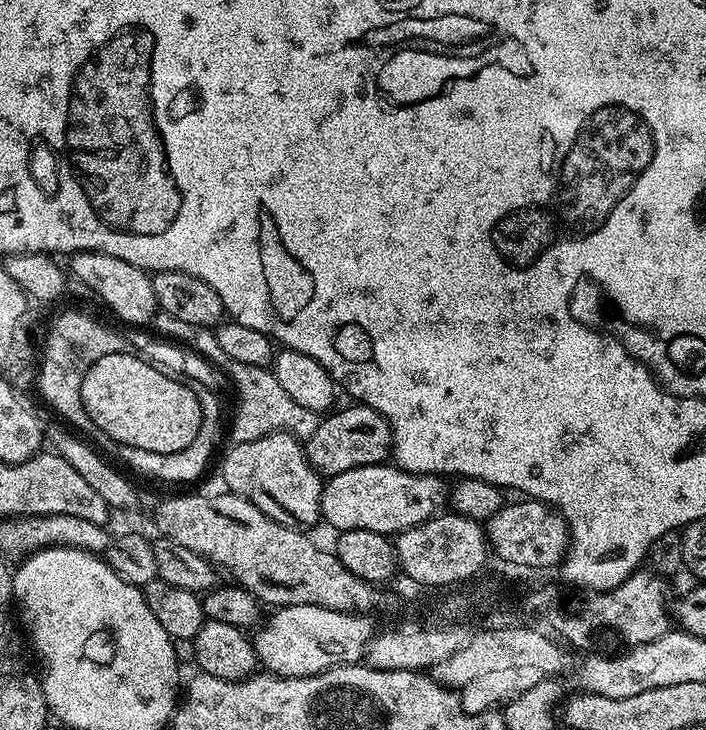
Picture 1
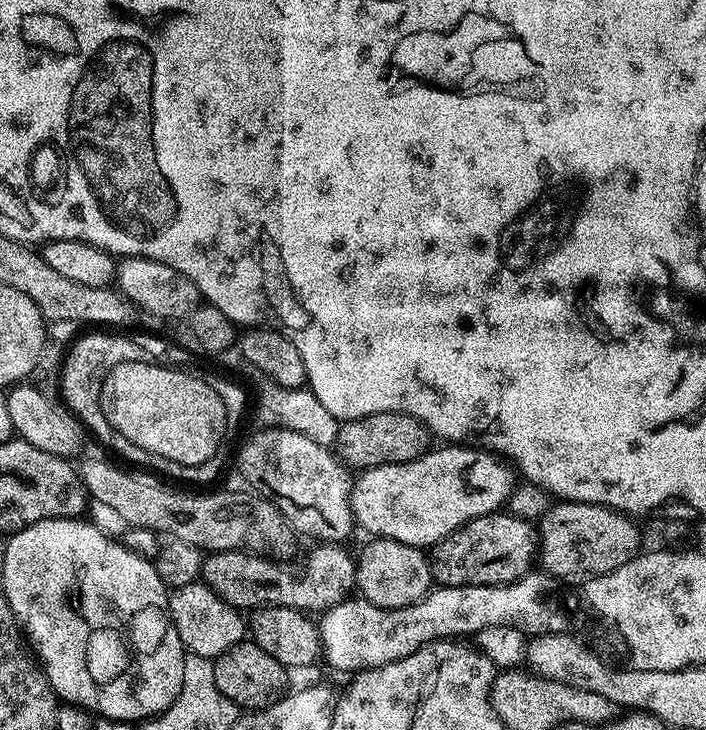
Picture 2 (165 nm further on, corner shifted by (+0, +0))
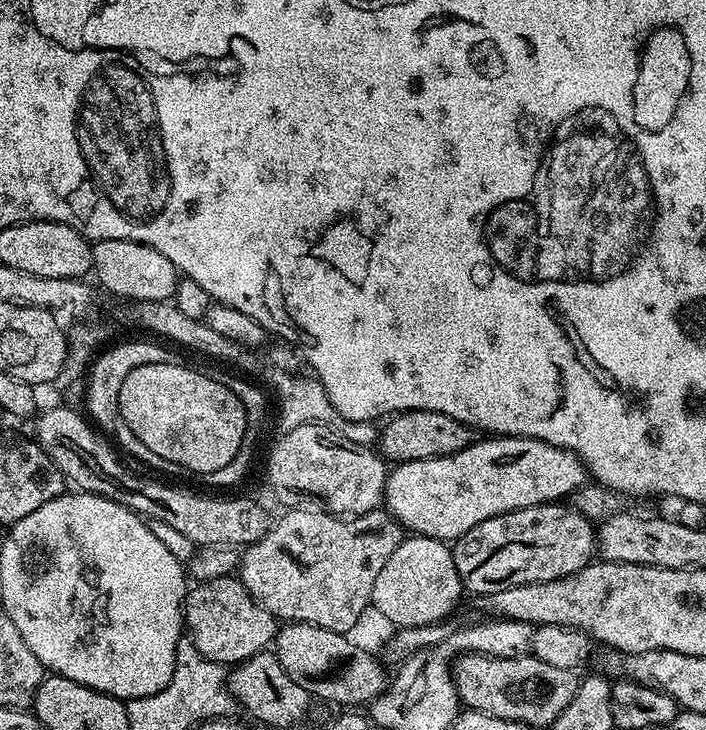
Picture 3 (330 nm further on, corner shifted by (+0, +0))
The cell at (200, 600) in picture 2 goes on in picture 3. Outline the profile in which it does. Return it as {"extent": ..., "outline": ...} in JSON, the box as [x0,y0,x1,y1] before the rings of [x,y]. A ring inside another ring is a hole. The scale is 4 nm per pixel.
{"extent":[184,575,278,666],"outline":[[[235,575],[193,583],[184,598],[184,623],[198,654],[225,666],[235,666],[265,651],[275,641],[278,631],[276,617],[249,594]]]}

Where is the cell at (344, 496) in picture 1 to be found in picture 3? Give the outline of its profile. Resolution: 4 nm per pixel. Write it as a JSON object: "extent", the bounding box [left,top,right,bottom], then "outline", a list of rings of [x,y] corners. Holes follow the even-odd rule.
{"extent":[382,436,586,542],"outline":[[[496,436],[480,439],[453,456],[433,460],[405,460],[397,463],[393,467],[396,468],[393,472],[391,469],[387,473],[382,504],[388,515],[398,521],[401,529],[418,536],[454,542],[458,537],[474,530],[478,522],[486,522],[486,518],[494,518],[539,504],[563,501],[586,483],[584,464],[573,452],[567,452],[565,448],[555,448],[553,444],[532,440],[528,436]]]}

